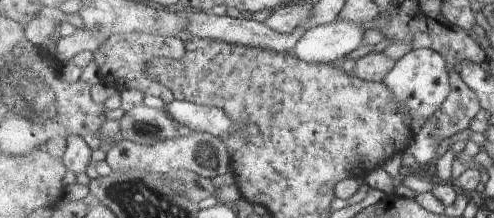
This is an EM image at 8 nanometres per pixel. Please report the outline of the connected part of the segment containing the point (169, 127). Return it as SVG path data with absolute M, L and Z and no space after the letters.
M144 103L128 111L120 120L120 133L123 138L141 145L152 146L174 138L178 136L178 127L178 122L166 107L150 108Z

